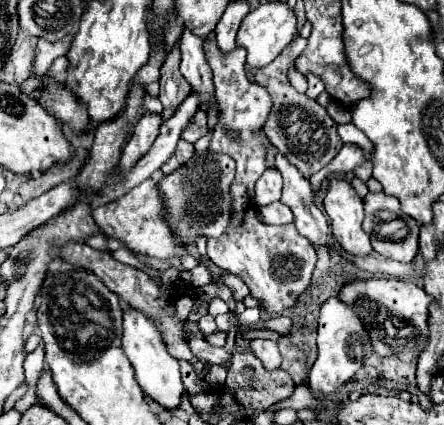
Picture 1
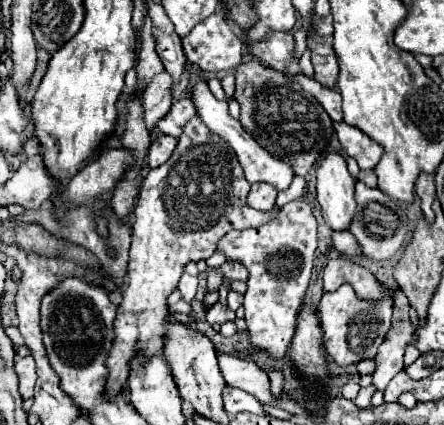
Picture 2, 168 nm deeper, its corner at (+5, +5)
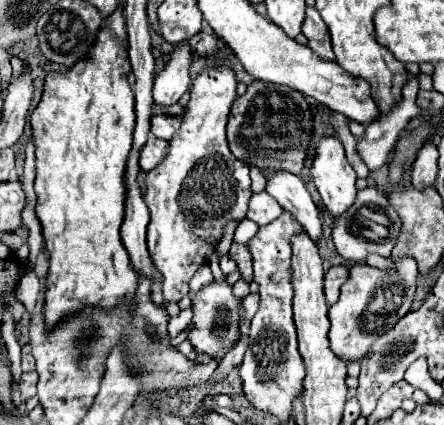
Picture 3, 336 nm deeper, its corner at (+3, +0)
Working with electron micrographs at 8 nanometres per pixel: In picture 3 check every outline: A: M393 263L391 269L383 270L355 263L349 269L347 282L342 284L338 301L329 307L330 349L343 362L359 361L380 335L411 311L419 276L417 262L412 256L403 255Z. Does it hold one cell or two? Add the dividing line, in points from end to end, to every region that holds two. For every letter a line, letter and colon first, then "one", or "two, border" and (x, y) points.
A: one

